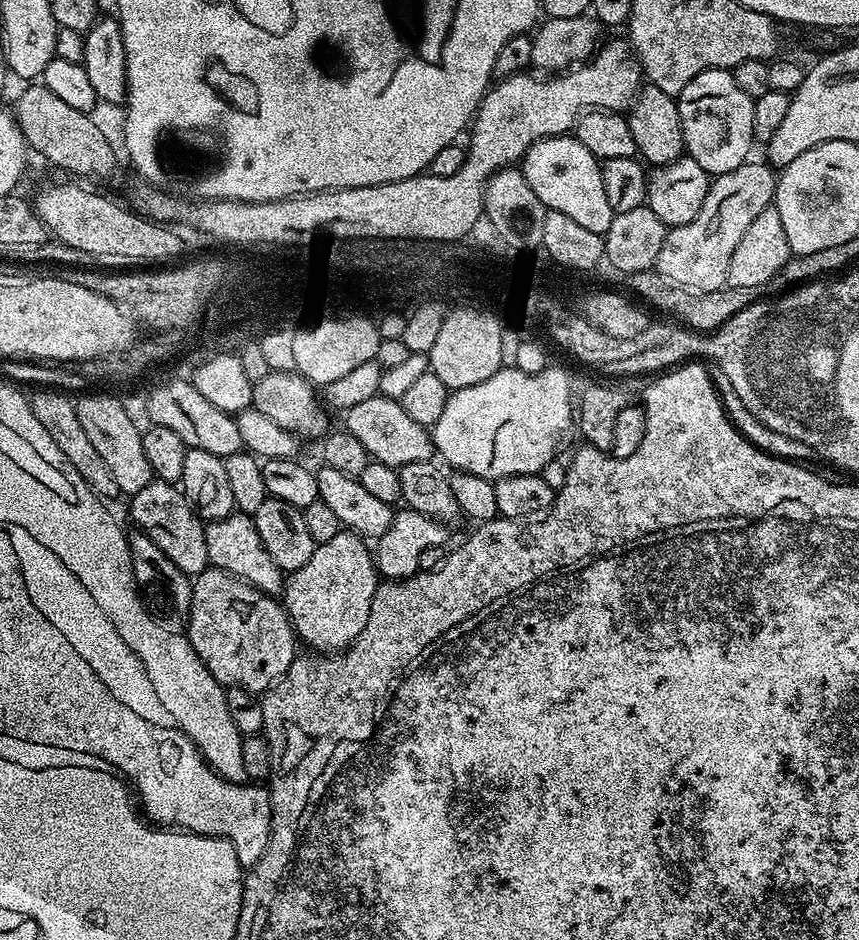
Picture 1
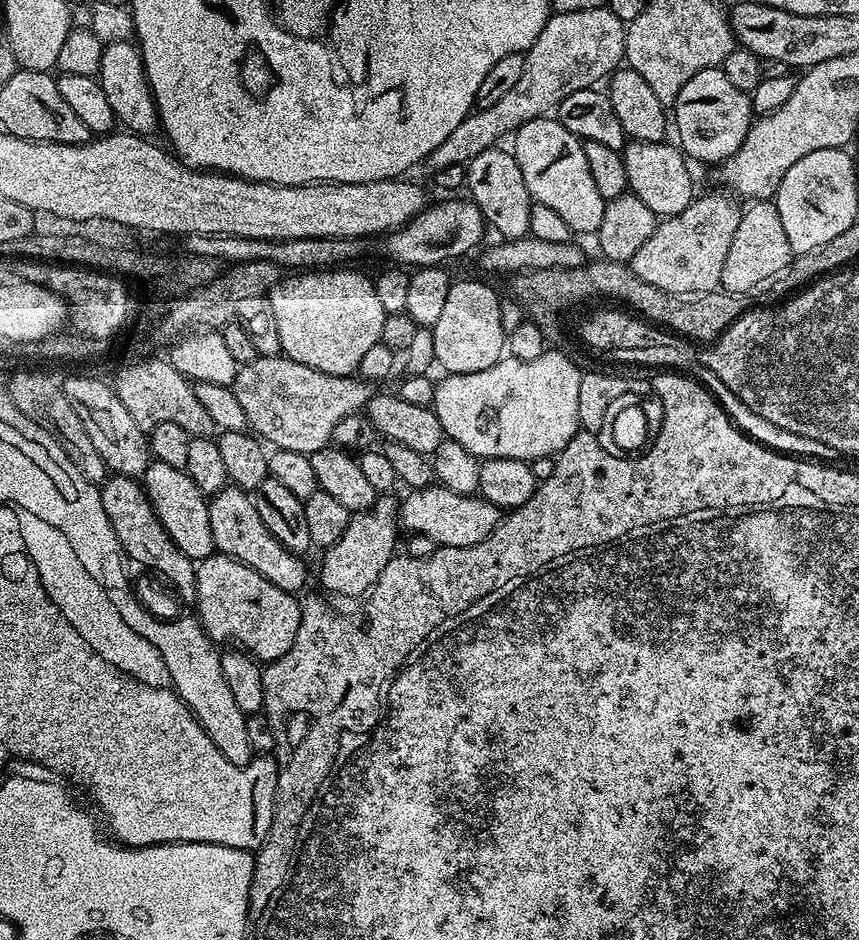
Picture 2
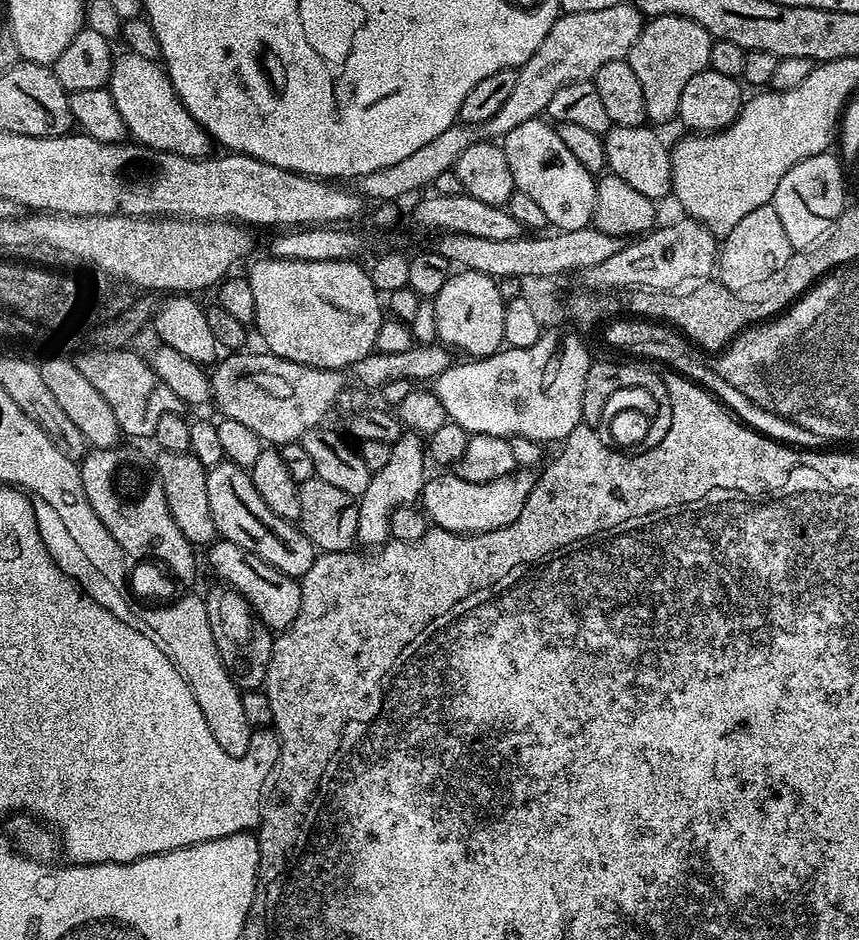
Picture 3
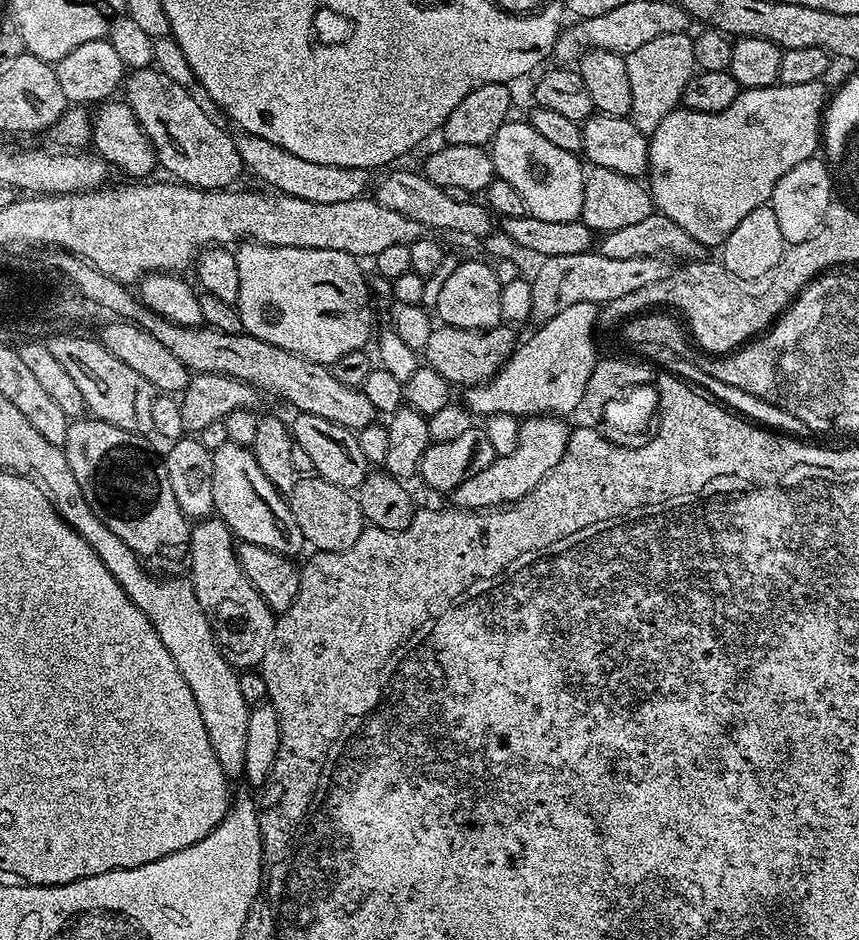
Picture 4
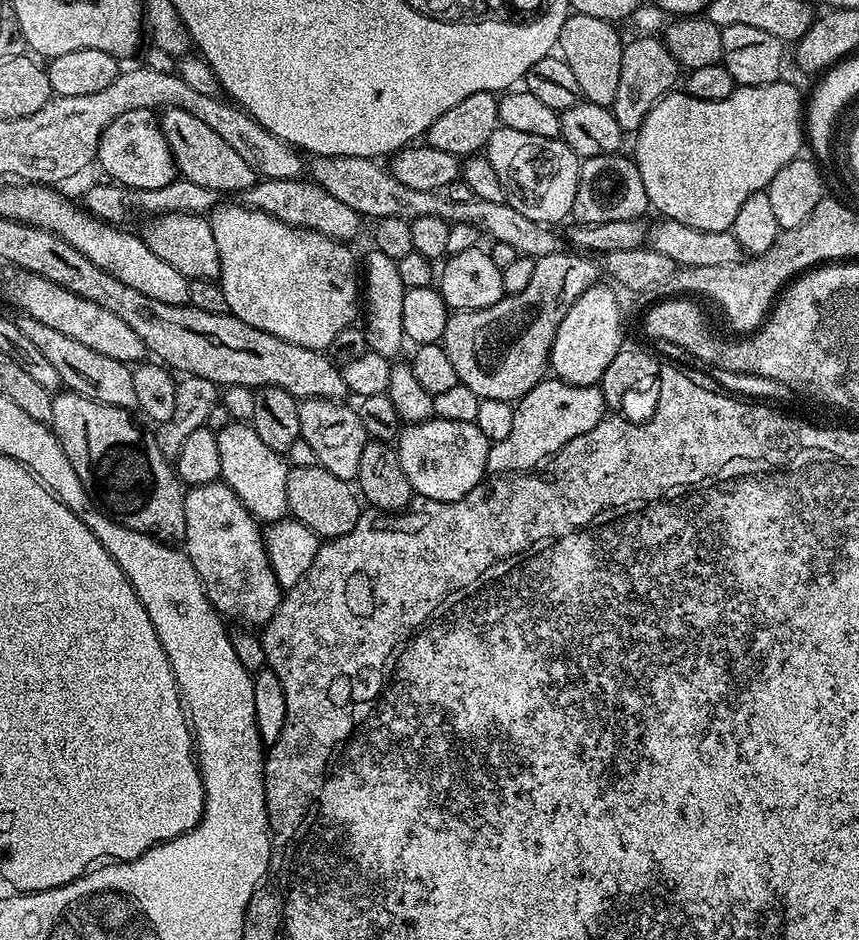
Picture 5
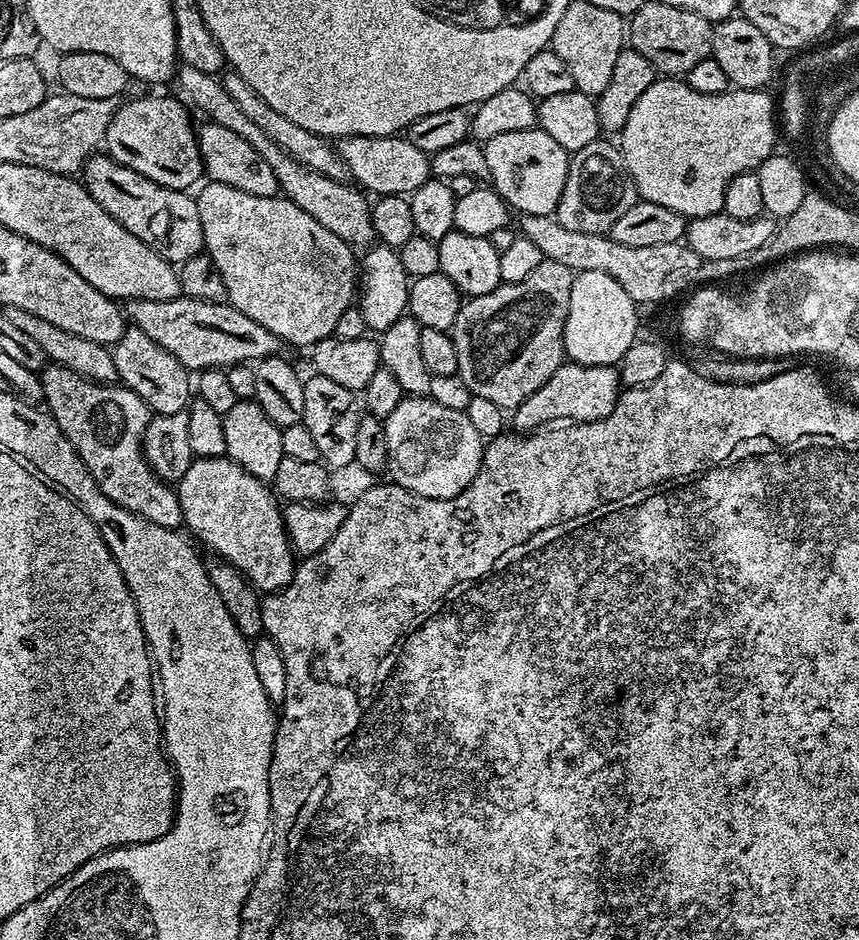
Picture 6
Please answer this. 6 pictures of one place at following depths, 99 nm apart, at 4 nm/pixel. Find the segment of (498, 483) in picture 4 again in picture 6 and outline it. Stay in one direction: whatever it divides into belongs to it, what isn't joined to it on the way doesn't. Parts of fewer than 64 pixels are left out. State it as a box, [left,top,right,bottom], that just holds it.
[511,362,622,430]

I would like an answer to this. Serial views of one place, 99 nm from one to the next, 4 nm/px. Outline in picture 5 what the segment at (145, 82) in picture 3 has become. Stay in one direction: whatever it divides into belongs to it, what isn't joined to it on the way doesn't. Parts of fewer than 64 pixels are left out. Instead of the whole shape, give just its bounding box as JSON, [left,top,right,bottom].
[158,108,258,194]

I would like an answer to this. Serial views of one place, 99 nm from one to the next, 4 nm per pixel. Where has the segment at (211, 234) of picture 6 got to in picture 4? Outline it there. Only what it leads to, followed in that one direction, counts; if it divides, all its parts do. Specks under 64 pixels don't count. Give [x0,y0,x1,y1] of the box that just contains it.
[234,242,373,366]

